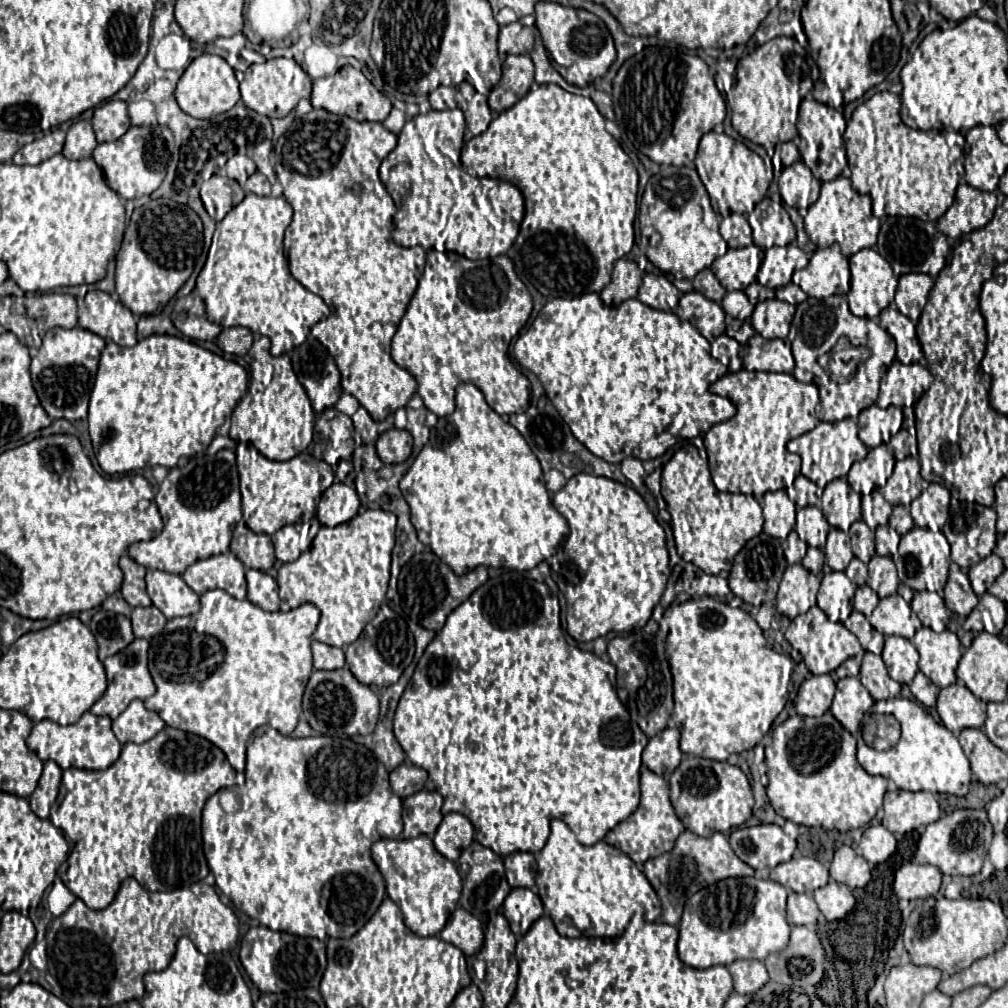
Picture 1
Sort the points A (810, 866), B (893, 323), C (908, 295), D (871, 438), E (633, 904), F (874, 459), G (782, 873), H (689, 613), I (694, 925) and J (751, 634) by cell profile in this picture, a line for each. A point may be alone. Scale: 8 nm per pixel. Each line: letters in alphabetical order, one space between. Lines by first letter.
A G
B
C
D
E
F
H J
I

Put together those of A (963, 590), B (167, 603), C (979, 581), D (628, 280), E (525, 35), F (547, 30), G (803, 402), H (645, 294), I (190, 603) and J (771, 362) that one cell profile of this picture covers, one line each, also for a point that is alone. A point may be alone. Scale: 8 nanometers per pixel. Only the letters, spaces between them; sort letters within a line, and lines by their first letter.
A
B I
C
D
E
F
G
H
J

